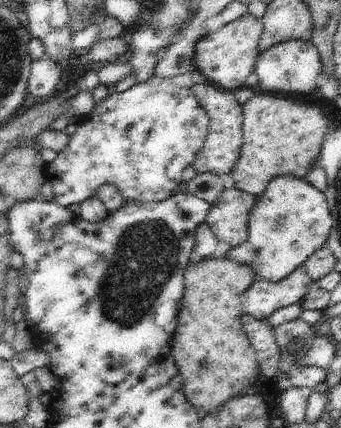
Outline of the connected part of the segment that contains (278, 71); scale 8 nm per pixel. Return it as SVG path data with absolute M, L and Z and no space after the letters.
M284 41L273 45L259 56L256 89L265 93L295 93L299 97L318 95L317 77L323 75L323 63L317 47L309 41Z

